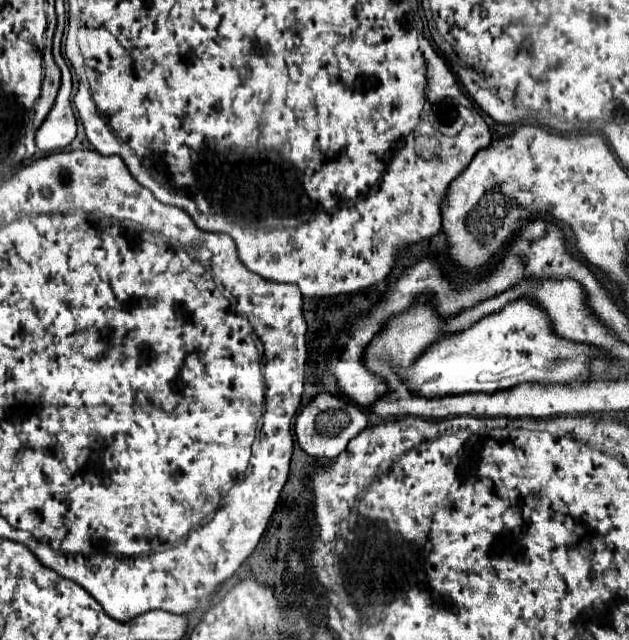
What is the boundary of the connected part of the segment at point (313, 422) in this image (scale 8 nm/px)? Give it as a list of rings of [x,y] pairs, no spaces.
[[[321,393],[307,403],[295,421],[295,435],[299,447],[313,459],[333,459],[345,451],[347,443],[367,427],[367,415],[361,407],[343,401],[341,397]]]

